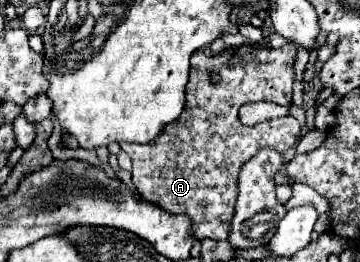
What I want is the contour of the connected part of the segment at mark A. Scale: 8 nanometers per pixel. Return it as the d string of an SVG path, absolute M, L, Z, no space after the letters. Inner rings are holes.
M288 44L278 50L262 48L262 46L238 46L238 48L226 48L220 52L220 56L206 56L202 50L192 54L192 62L206 62L204 68L190 70L190 80L186 86L186 108L180 114L178 120L168 124L164 132L152 140L152 144L122 144L122 148L132 158L132 182L136 190L142 194L142 198L158 204L166 212L172 214L188 214L196 224L204 226L204 238L212 240L226 240L230 232L230 222L234 216L234 204L236 204L236 188L238 188L238 172L244 162L248 162L260 148L276 148L280 152L286 152L290 146L294 146L300 136L302 128L298 126L296 118L276 118L262 124L256 124L254 128L246 128L238 122L238 108L248 102L274 102L282 106L292 104L292 84L294 84L294 66L296 60L296 46ZM210 72L220 74L220 84L210 82Z

